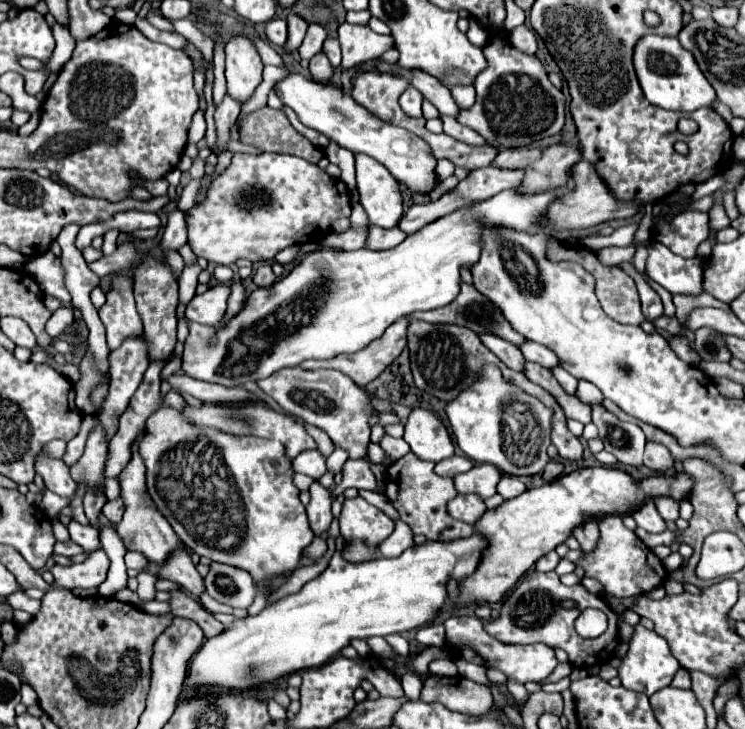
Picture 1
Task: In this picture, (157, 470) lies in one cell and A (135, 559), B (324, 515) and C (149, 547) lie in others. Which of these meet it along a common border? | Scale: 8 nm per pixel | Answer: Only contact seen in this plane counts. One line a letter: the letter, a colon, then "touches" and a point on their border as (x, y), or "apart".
A: apart
B: touches (308, 521)
C: touches (149, 494)

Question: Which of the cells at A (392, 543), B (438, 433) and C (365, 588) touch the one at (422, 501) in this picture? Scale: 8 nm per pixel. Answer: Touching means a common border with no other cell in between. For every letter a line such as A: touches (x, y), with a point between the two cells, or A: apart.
A: touches (408, 525)
B: touches (421, 459)
C: touches (452, 539)

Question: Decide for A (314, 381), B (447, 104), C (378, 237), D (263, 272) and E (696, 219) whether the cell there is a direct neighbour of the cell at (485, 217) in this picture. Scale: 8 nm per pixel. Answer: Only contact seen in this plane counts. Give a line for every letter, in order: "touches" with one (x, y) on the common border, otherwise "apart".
A: touches (277, 370)
B: apart
C: touches (386, 249)
D: touches (268, 285)
E: apart

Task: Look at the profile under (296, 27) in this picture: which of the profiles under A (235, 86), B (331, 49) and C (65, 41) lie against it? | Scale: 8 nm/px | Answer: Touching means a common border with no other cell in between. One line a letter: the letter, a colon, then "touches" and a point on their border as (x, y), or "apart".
A: apart
B: apart
C: apart

